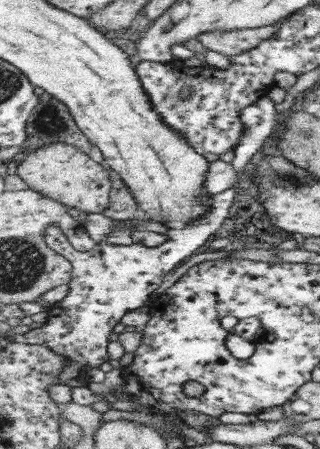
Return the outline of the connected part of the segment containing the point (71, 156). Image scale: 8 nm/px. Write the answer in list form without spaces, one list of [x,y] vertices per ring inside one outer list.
[[[57,142],[43,146],[35,154],[17,166],[17,174],[27,182],[29,189],[36,190],[65,206],[82,210],[87,214],[102,213],[109,205],[112,193],[112,179],[106,164],[95,162],[83,150],[72,144]]]

